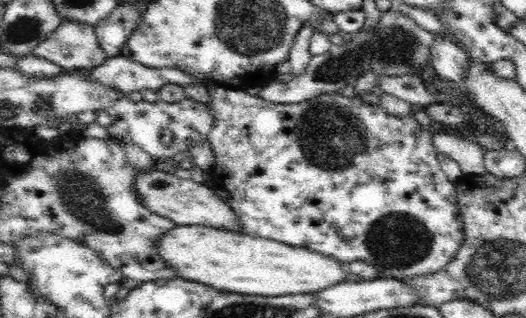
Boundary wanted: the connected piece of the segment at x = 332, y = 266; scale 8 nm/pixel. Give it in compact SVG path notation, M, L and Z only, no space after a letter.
M202 225L176 226L158 242L158 249L166 264L178 269L180 278L210 285L219 291L243 295L288 296L310 294L342 284L348 280L348 264L308 248L295 247L276 240L248 236L238 231Z

